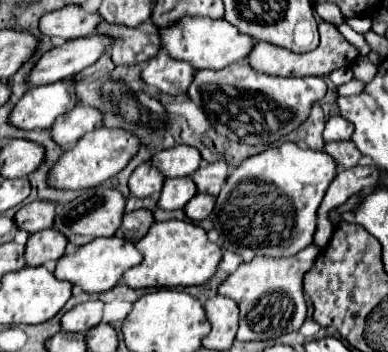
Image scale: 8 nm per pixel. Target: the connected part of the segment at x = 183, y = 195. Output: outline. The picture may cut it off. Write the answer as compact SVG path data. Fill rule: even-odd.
M171 178L163 182L161 196L157 200L157 206L161 210L177 210L183 208L193 196L195 196L195 184L191 184L191 178Z

